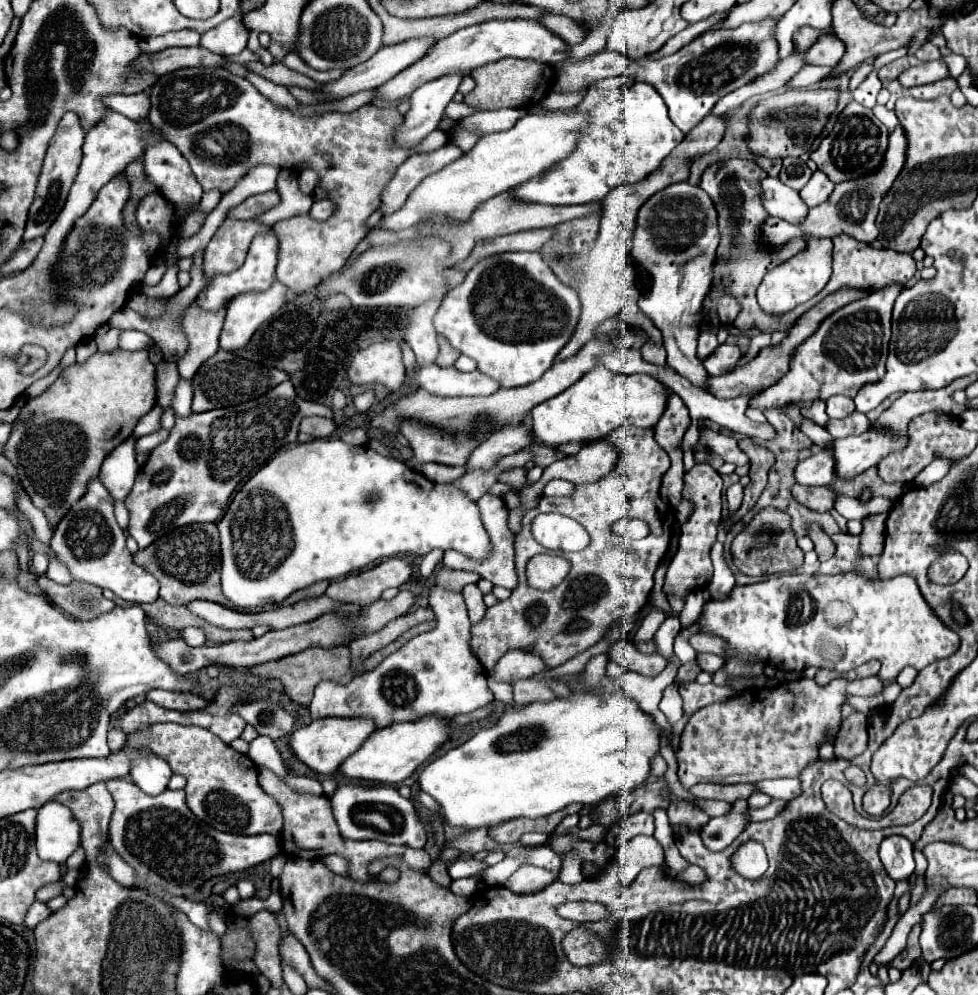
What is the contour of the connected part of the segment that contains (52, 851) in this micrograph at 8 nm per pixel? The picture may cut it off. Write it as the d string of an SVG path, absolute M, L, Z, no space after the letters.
M47 802L37 810L35 846L41 860L63 864L79 846L79 822L67 806Z

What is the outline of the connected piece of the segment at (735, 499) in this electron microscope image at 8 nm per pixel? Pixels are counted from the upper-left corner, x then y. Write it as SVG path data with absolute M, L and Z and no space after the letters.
M733 484L727 488L727 504L729 504L729 514L735 514L743 502L743 486Z

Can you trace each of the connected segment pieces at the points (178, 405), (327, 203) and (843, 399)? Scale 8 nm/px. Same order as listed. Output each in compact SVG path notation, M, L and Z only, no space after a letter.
M181 378L177 384L177 390L175 390L175 396L173 396L173 404L171 404L173 412L179 416L187 416L191 412L191 398L193 398L191 382Z
M315 200L311 210L309 210L309 216L315 218L315 220L327 220L335 210L335 204L331 200Z
M831 396L825 404L827 404L829 418L845 418L851 412L855 412L855 404L847 396Z

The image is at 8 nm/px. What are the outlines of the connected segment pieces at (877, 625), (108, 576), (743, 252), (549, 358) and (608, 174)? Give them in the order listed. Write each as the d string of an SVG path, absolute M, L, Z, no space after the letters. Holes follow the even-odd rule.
M861 574L773 576L763 582L737 586L727 600L709 600L703 606L703 612L697 622L701 624L703 632L713 632L729 642L729 650L727 650L729 656L735 654L743 660L759 658L787 672L803 672L809 666L847 672L875 659L881 662L881 669L877 674L879 678L895 682L897 674L905 666L923 670L927 664L955 654L955 650L959 648L959 636L951 628L947 628L939 616L935 616L933 608L925 602L915 578L911 576L901 576L893 580L869 580ZM833 600L843 600L853 608L855 616L849 626L831 628L825 622L823 610Z
M93 478L87 484L85 496L79 498L55 526L51 548L67 570L71 570L75 582L109 588L119 598L135 604L155 602L159 598L159 582L143 566L133 562L125 546L125 532L119 528L113 516L113 498L99 478Z
M727 158L727 160L717 160L711 166L705 168L701 184L703 190L715 200L717 212L719 212L719 232L721 232L721 244L717 250L717 264L715 264L715 278L727 278L723 280L727 284L727 290L731 290L737 300L741 302L743 310L735 318L735 328L745 332L751 328L757 328L761 332L775 332L775 330L789 330L793 320L801 316L803 312L785 312L785 314L767 314L761 310L757 304L755 292L757 286L763 280L763 274L767 274L771 268L779 266L781 262L789 260L799 252L799 242L789 242L787 246L781 248L777 254L765 254L759 250L757 238L759 238L759 226L767 218L767 212L761 206L761 180L765 178L765 170L759 168L753 160L743 160L743 158Z
M503 252L477 262L465 282L453 288L439 306L433 326L461 354L473 358L477 368L495 378L501 388L527 386L551 368L559 350L569 342L579 322L581 302L573 288L559 282L539 252Z
M635 82L627 88L607 90L603 100L589 110L587 128L573 154L511 192L523 202L553 206L601 202L609 190L625 182L639 182L657 170L661 160L669 156L683 136L685 134L671 122L667 104L651 84Z

